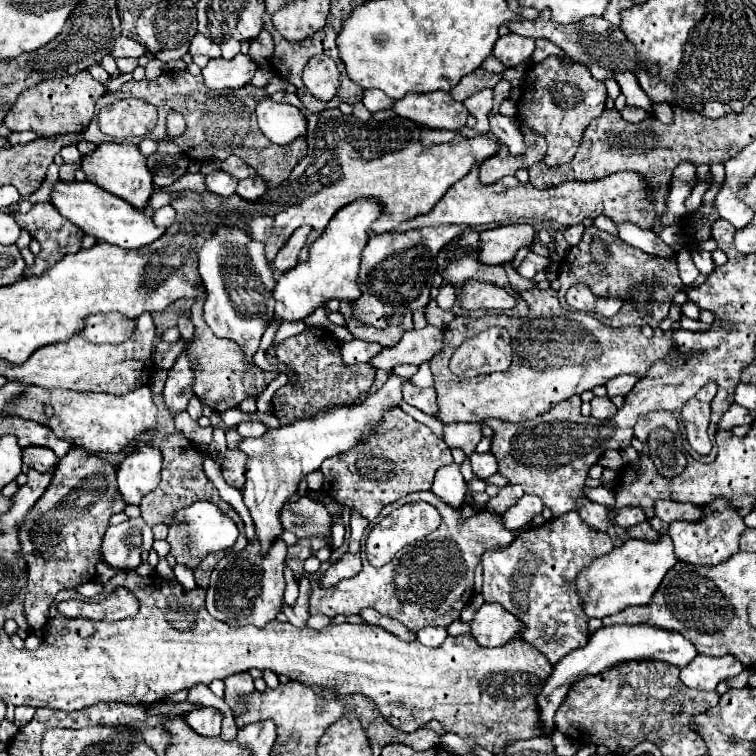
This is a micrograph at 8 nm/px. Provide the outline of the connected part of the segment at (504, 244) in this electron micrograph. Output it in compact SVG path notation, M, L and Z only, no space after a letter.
M511 224L479 234L479 258L485 264L505 264L515 258L521 246L531 246L535 230L529 224Z

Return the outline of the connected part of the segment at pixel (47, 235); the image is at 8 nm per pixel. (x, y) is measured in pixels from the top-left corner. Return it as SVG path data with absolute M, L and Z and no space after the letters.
M49 202L37 204L27 214L17 214L17 222L25 228L33 238L41 242L41 252L35 256L33 266L27 266L23 272L25 278L41 274L45 268L53 266L61 260L61 256L79 252L83 242L83 232L67 222Z

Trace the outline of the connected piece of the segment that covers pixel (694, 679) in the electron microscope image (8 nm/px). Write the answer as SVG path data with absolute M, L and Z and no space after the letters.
M699 654L687 668L681 670L681 682L695 690L715 690L719 682L737 676L745 666L735 656L703 656Z

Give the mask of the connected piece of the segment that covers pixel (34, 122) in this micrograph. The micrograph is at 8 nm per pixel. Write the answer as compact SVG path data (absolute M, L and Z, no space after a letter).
M79 72L67 78L43 80L27 88L27 92L19 94L19 100L5 116L5 126L9 126L13 132L33 130L45 138L59 134L79 134L85 132L87 124L95 114L95 100L103 94L105 94L105 86L95 82L89 72Z

